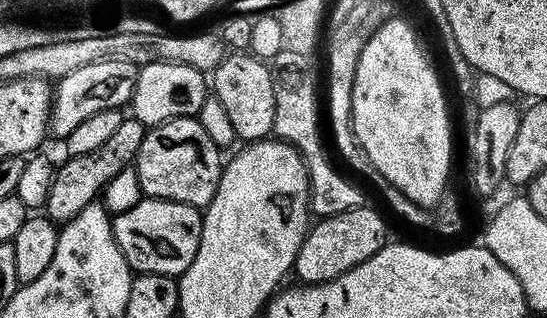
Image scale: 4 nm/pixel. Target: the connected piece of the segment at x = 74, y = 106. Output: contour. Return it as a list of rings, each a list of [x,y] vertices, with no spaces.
[[[98,61],[94,65],[85,65],[83,69],[74,69],[74,73],[62,77],[55,84],[52,97],[51,134],[56,134],[57,140],[62,141],[76,126],[82,125],[86,117],[131,104],[137,70],[130,61]]]

